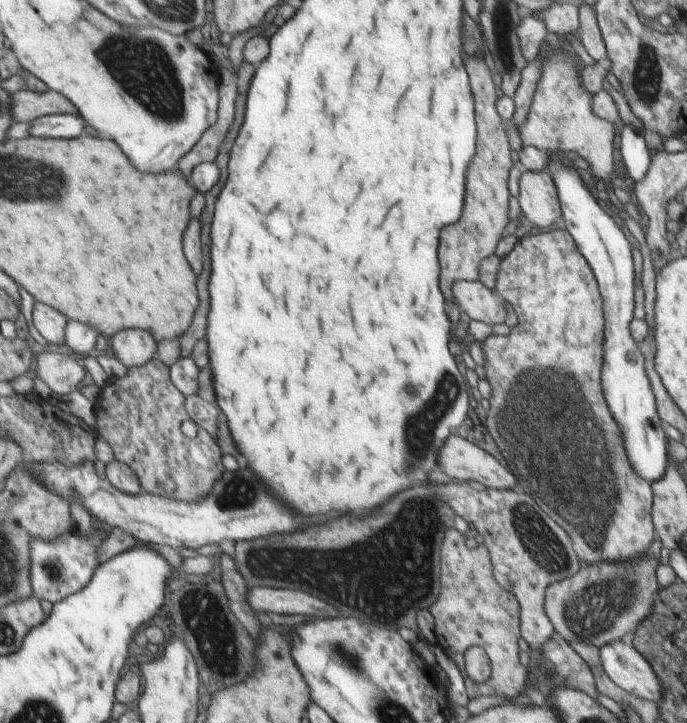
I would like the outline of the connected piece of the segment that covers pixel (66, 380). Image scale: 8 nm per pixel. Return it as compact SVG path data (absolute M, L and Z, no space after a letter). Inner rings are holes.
M44 350L36 356L36 376L52 392L65 396L75 391L87 374L80 357Z

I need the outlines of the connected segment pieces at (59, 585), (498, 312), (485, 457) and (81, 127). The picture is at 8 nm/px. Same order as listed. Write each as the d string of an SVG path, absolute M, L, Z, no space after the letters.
M94 523L90 538L83 540L75 536L75 530L67 533L58 541L49 543L44 540L33 540L32 548L32 585L35 596L40 600L46 600L53 604L61 603L71 594L82 591L94 578L96 568L100 566L98 548L103 542L103 534L95 530Z
M479 281L455 282L451 286L457 306L467 314L471 321L481 321L487 326L501 324L505 312L501 298Z
M450 436L440 449L439 468L449 478L458 481L476 480L486 489L513 489L518 483L511 471L471 442Z
M45 115L30 126L31 137L74 139L85 134L86 120L81 115Z

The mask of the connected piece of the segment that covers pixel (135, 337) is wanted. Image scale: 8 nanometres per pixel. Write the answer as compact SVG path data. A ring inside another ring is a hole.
M130 329L112 336L108 340L110 356L119 360L126 368L145 366L157 356L158 342L145 330Z

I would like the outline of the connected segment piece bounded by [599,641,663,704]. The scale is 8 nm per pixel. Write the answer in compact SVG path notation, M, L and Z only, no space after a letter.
M617 641L599 650L603 672L619 688L637 698L662 704L663 682L659 682L649 663L633 647Z

